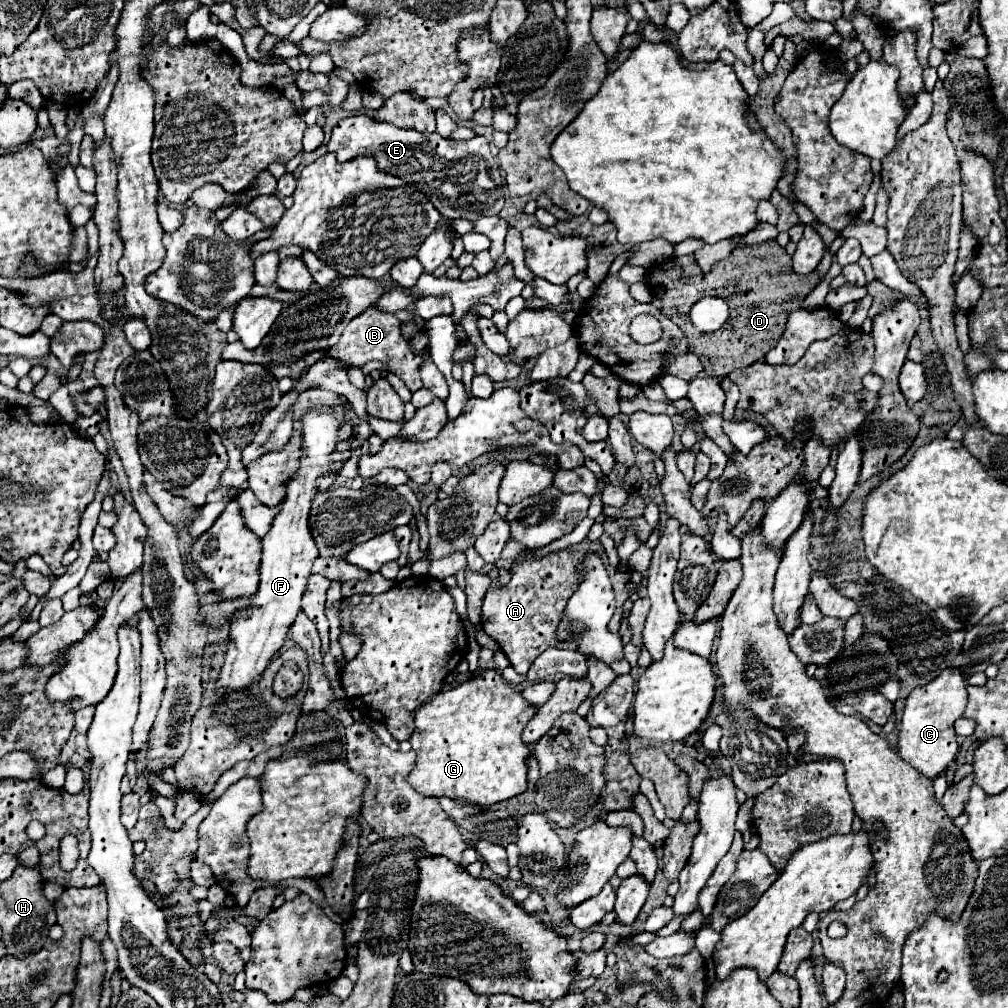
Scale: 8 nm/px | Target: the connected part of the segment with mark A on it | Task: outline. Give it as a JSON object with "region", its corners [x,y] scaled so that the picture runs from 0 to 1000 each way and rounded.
{"region":[[[577,536],[575,540],[569,540],[562,546],[548,548],[540,552],[538,556],[526,558],[520,556],[520,548],[514,550],[514,560],[510,560],[510,567],[506,571],[506,577],[500,583],[484,585],[480,593],[480,615],[478,623],[480,627],[496,639],[496,645],[506,655],[508,663],[514,669],[522,669],[528,661],[528,639],[530,633],[544,633],[546,617],[554,617],[560,605],[562,595],[571,583],[571,558],[583,548],[583,546],[595,546],[595,538]]]}

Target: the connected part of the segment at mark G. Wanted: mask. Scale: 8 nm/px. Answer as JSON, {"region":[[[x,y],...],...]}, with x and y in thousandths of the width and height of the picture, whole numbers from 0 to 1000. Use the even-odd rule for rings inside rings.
{"region":[[[490,663],[480,665],[478,671],[466,673],[444,687],[433,688],[433,692],[413,704],[413,722],[407,730],[409,744],[413,744],[413,760],[409,762],[409,768],[405,768],[405,776],[421,790],[444,790],[448,794],[460,794],[472,800],[488,800],[520,786],[524,782],[522,752],[526,750],[526,744],[518,736],[516,728],[530,706],[532,702],[520,696],[516,687],[506,683]]]}

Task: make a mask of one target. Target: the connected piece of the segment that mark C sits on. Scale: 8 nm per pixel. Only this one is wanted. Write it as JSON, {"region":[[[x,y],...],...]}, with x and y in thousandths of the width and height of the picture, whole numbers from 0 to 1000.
{"region":[[[942,661],[921,679],[909,681],[899,692],[899,700],[895,706],[891,728],[893,750],[921,772],[927,772],[933,766],[937,766],[940,758],[946,756],[952,742],[946,726],[946,714],[956,708],[956,702],[958,702],[958,673],[950,663]]]}

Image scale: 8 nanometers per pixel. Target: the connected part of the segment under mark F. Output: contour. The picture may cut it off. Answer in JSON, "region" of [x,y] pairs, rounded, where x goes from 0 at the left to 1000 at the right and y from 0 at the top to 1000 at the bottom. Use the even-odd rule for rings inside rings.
{"region":[[[306,407],[300,419],[300,454],[298,464],[282,478],[284,492],[278,498],[278,508],[270,516],[266,530],[260,534],[260,556],[258,556],[258,581],[254,591],[234,605],[228,617],[228,635],[224,657],[218,667],[216,685],[222,688],[230,685],[242,685],[250,675],[256,675],[262,663],[268,659],[270,651],[284,637],[286,621],[298,607],[298,593],[304,585],[304,573],[310,569],[310,556],[315,552],[310,526],[306,522],[310,496],[315,490],[313,478],[317,472],[325,470],[329,458],[329,446],[339,419],[333,419],[329,407]]]}

